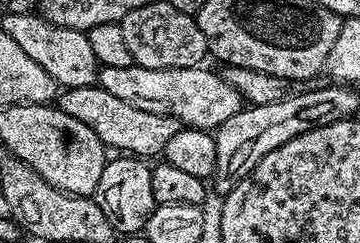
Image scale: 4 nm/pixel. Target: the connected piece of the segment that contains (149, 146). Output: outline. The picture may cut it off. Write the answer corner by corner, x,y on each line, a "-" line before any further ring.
100,85
84,88
63,89
56,99
58,109
63,110
72,120
80,120
80,124
88,124
92,132
101,140
102,145
120,148
127,155
141,156
150,160
153,154
161,155
165,151
168,140
176,136
180,123
172,116
156,116
156,112
143,112
126,101
112,96
112,92
104,92

